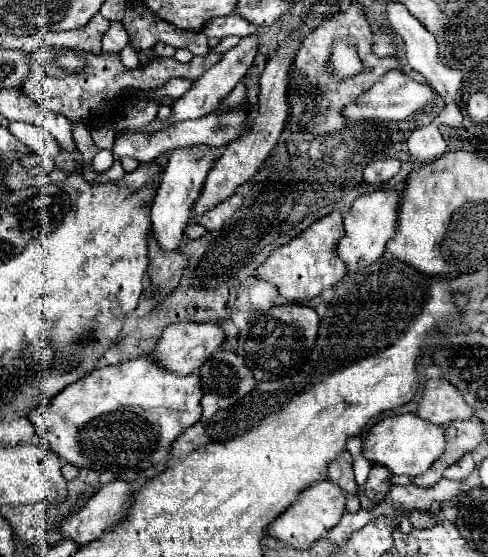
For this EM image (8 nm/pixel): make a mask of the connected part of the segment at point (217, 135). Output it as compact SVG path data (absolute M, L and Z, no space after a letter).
M227 111L227 113L209 113L207 117L195 119L195 121L181 121L179 125L173 127L165 127L161 131L153 131L153 133L135 133L135 131L119 131L115 135L115 145L113 145L113 153L117 157L133 157L139 163L151 163L159 153L163 151L173 151L177 147L187 147L187 145L215 145L215 147L223 147L229 141L233 141L243 127L247 125L247 111Z

